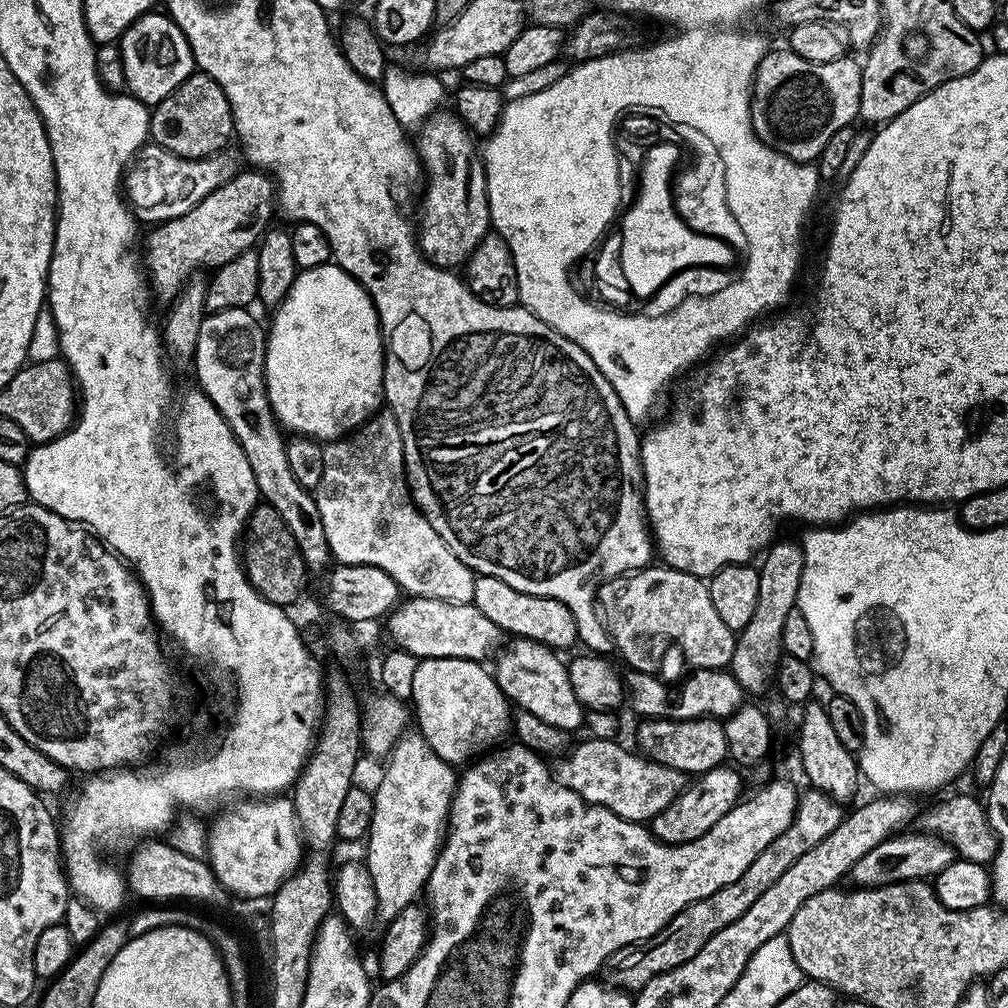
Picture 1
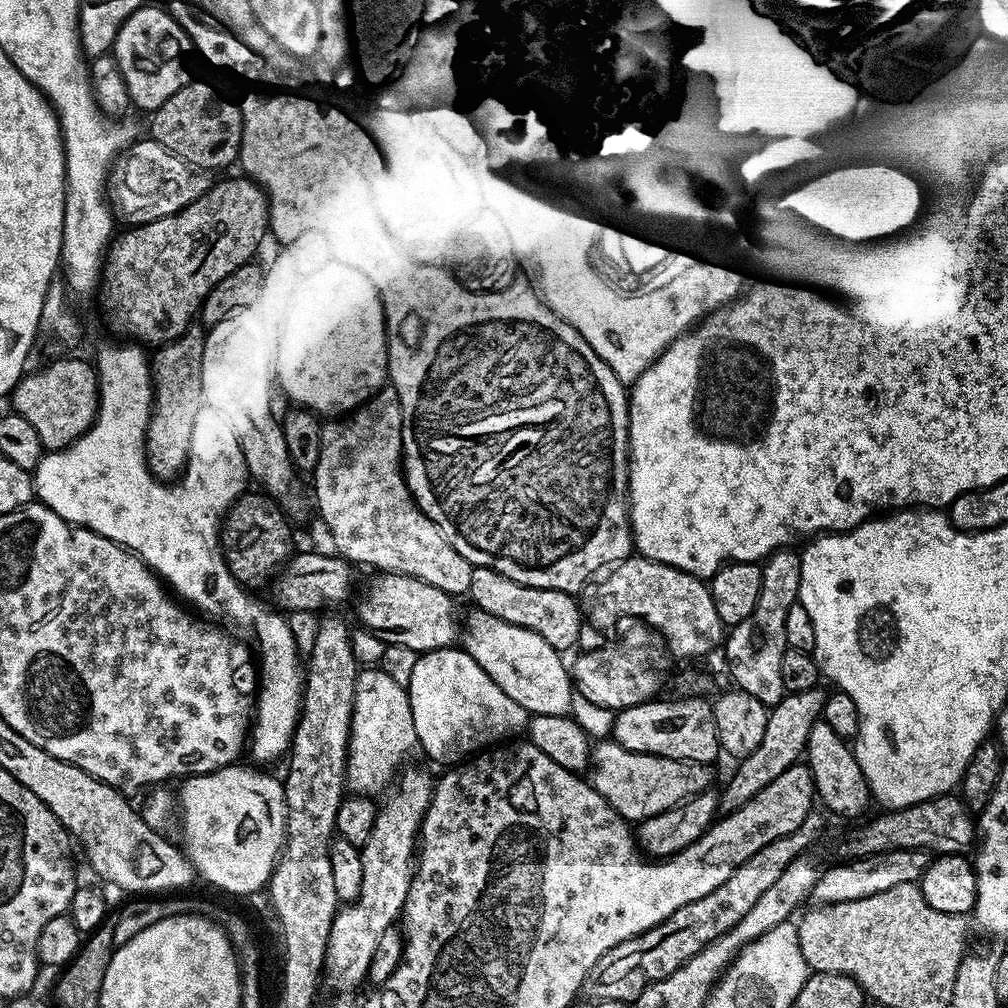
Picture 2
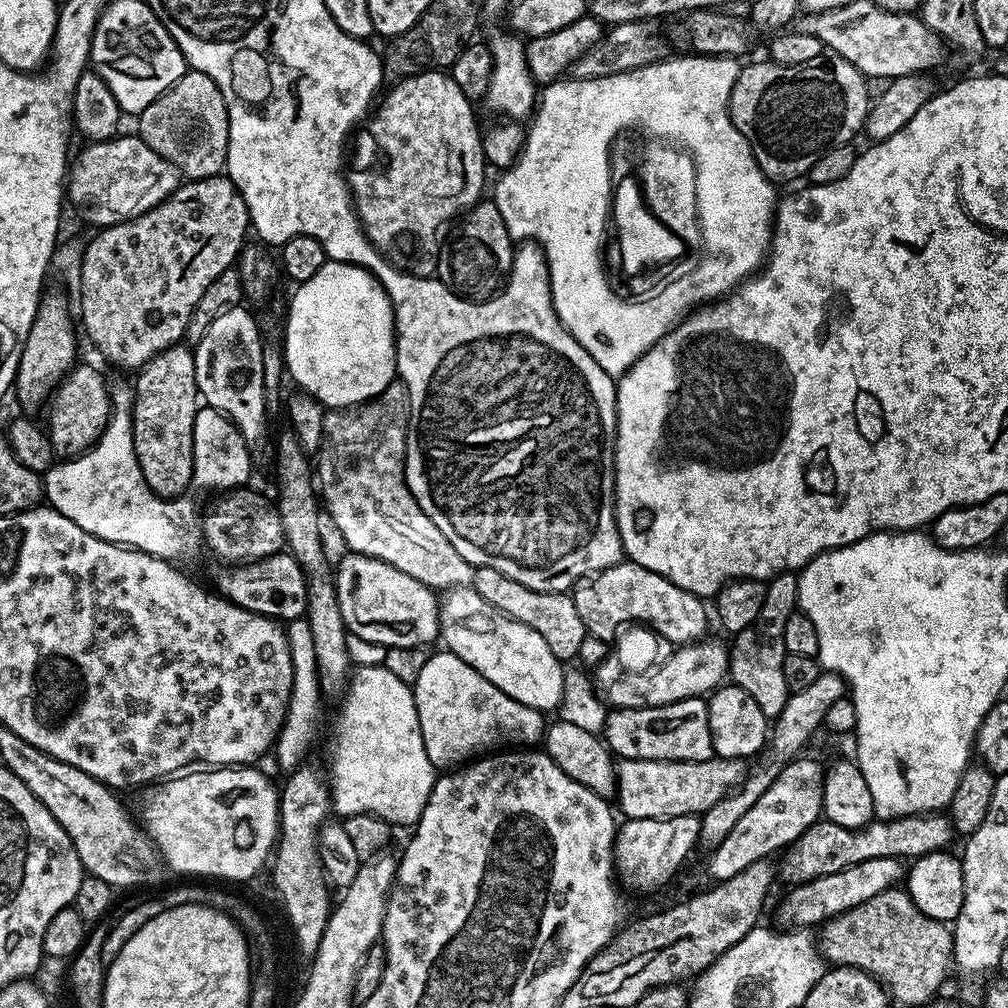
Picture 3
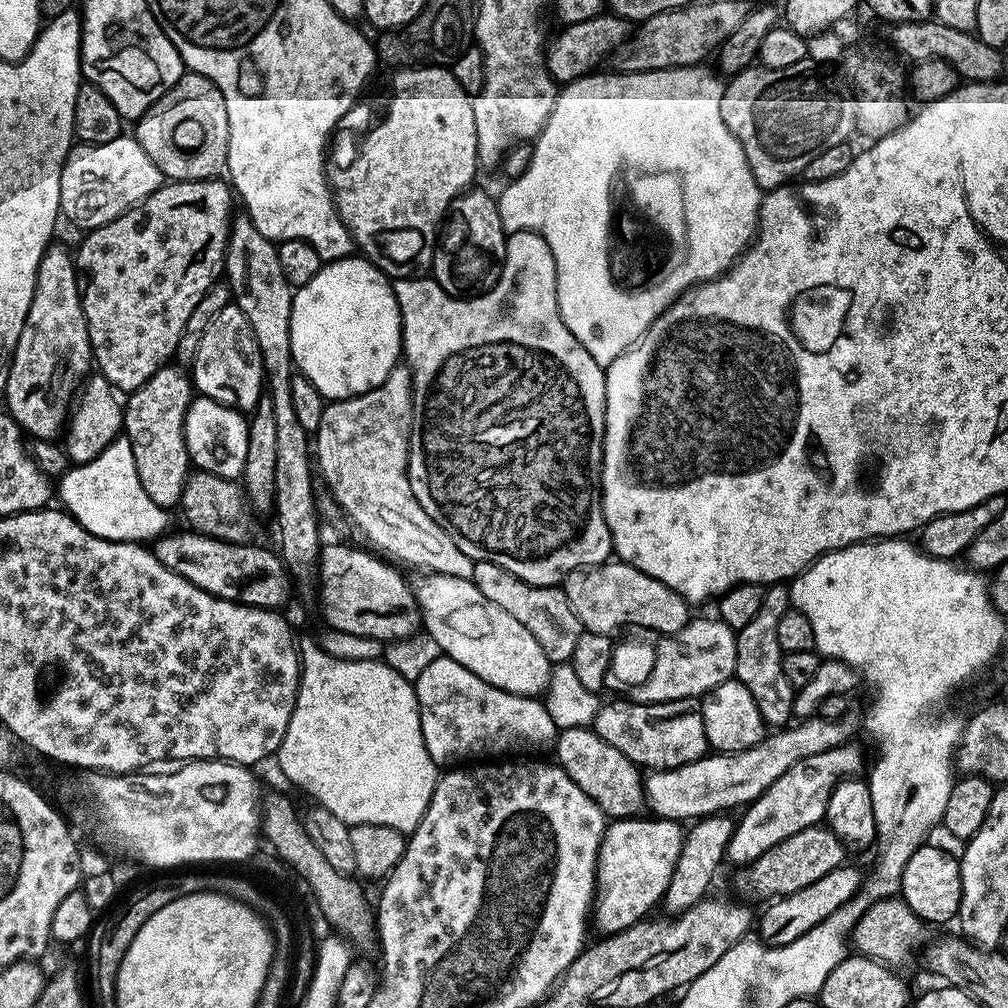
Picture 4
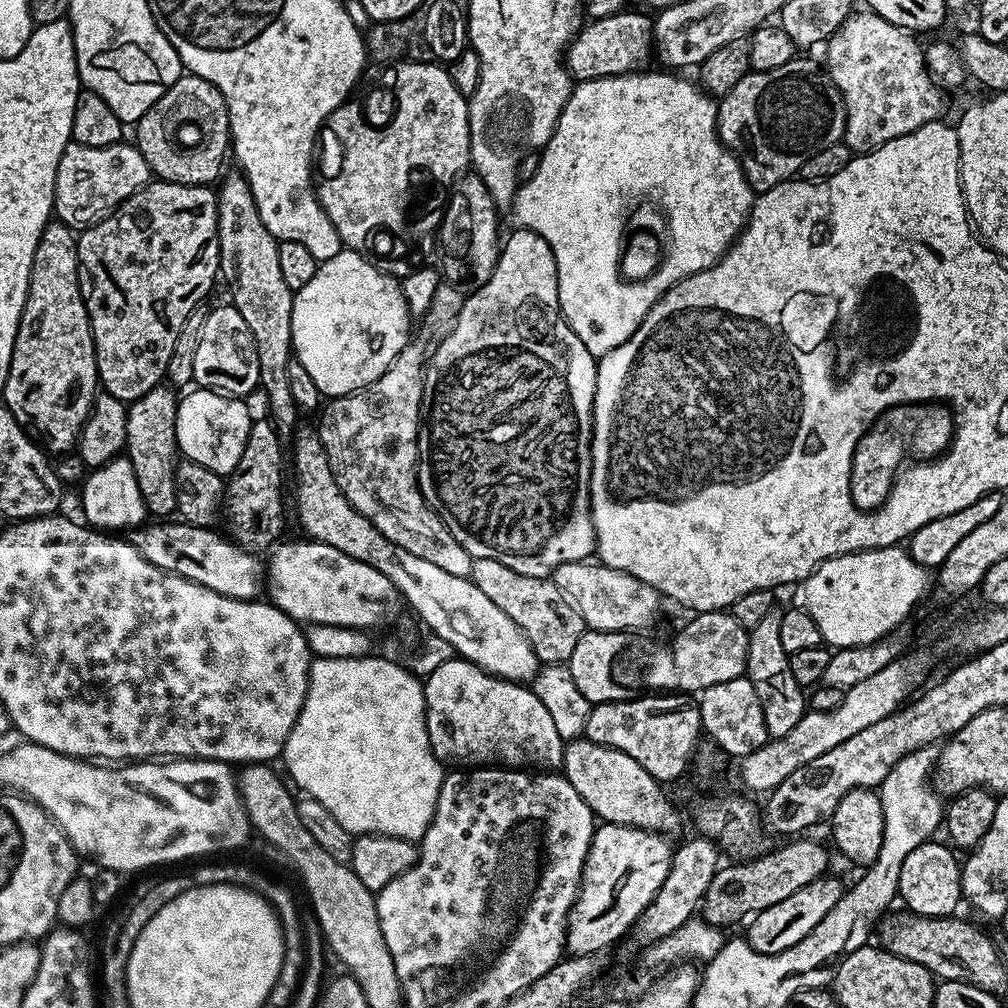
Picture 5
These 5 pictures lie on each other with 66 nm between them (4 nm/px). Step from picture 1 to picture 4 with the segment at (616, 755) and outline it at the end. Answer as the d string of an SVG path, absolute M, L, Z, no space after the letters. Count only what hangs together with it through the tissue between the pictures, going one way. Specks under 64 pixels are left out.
M806 718L797 728L784 726L773 734L765 735L754 746L741 752L716 752L705 754L701 760L677 768L652 770L643 777L644 798L651 815L661 820L695 822L706 816L727 813L728 808L739 809L758 799L770 785L778 782L790 766L810 758L810 754L822 754L849 743L856 732L852 718L822 720Z

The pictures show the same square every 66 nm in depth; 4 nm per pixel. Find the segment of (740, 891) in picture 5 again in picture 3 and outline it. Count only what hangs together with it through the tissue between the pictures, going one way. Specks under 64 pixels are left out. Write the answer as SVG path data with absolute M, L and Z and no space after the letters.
M943 811L920 812L916 816L899 816L893 820L873 818L865 828L838 826L826 819L811 824L783 853L784 861L778 864L778 872L789 880L789 885L805 884L807 880L822 878L826 874L838 874L858 862L870 862L870 858L915 858L931 852L943 852L954 837L951 819Z

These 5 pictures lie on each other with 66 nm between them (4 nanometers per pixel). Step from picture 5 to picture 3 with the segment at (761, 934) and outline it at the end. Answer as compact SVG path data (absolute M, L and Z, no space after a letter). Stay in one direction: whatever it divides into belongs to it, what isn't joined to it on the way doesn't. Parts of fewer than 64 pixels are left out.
M897 857L890 858L870 858L870 862L858 862L858 866L850 866L846 870L838 870L838 874L826 874L822 878L814 878L807 880L805 884L797 884L791 889L792 893L785 898L777 910L776 916L780 919L779 927L784 930L791 929L795 926L800 930L808 930L815 926L823 925L834 916L840 916L846 910L857 908L862 902L870 902L870 898L874 898L874 894L882 894L887 888L899 885L905 879L906 868Z

